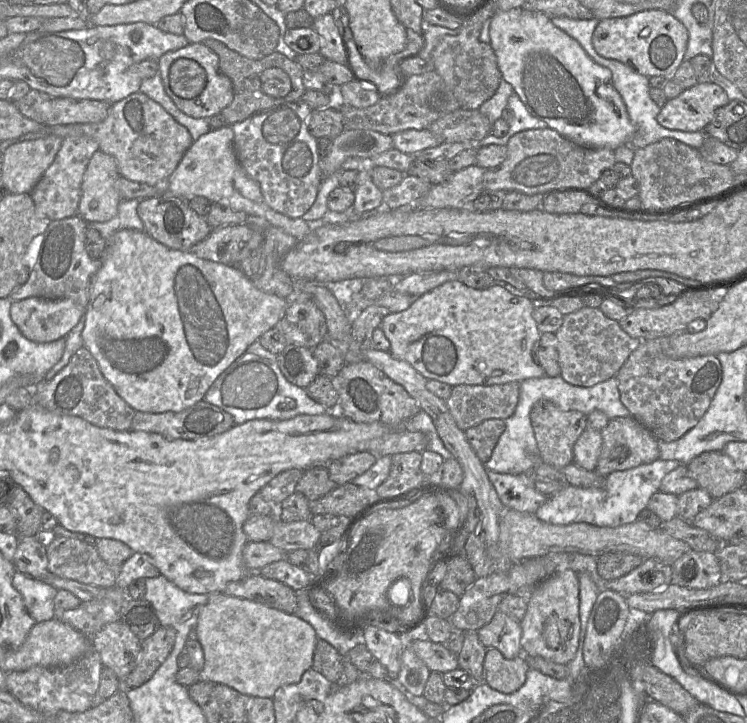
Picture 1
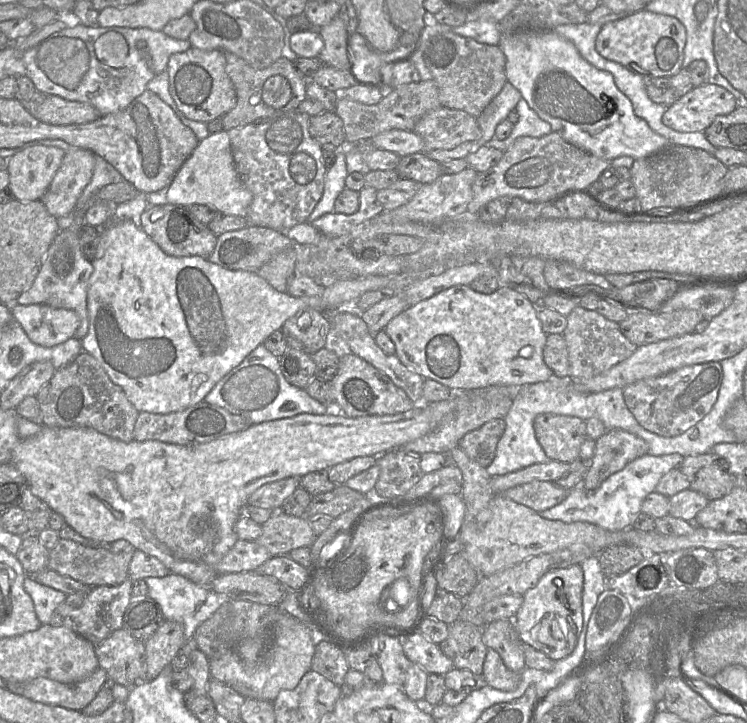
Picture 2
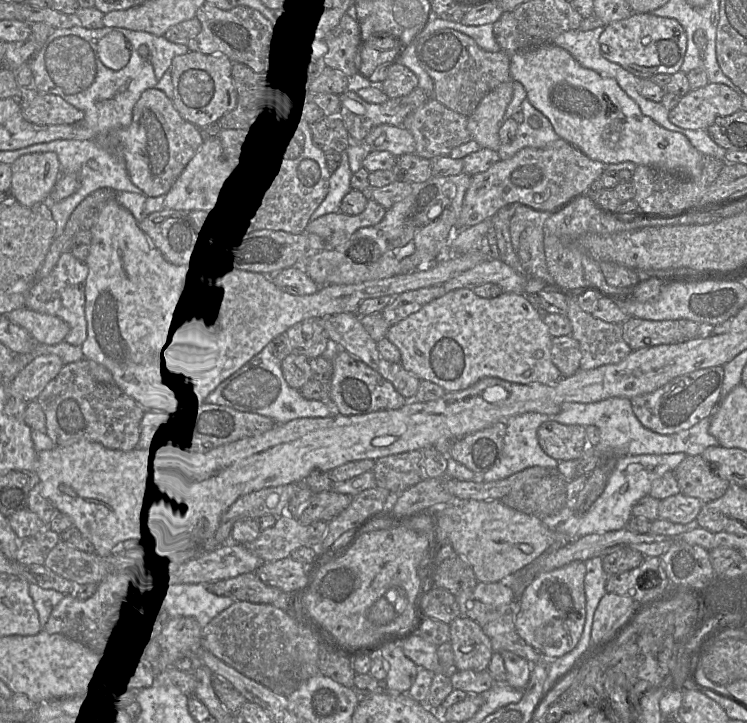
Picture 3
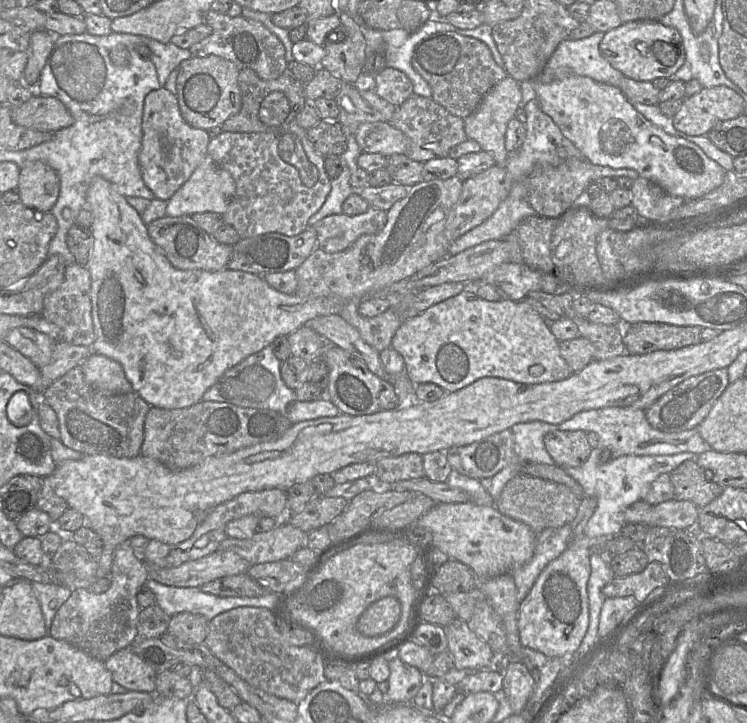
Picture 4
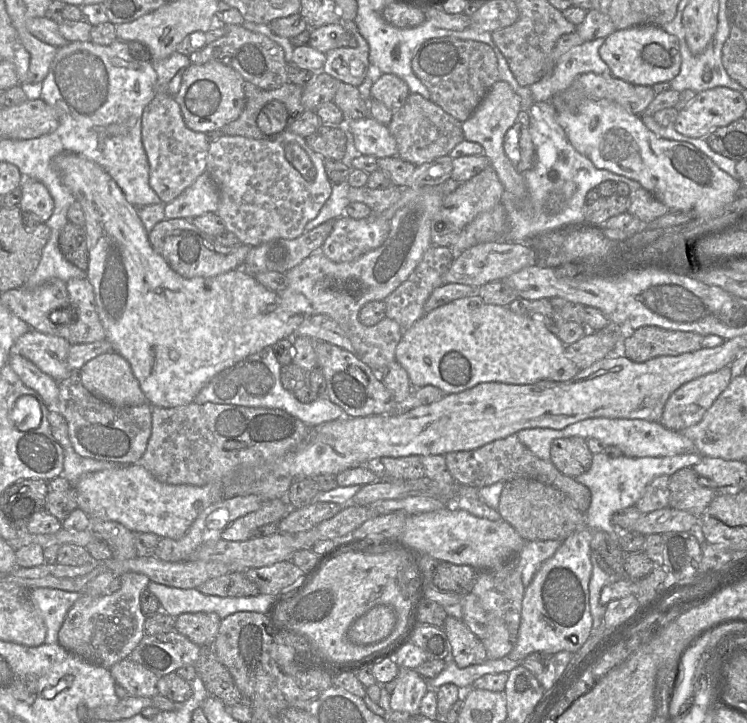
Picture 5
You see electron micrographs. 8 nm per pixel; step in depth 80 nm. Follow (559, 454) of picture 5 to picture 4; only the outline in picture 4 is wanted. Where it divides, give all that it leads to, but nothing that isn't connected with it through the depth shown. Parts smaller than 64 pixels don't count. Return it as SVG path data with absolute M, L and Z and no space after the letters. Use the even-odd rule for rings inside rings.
M582 430L551 431L544 436L544 444L556 465L564 469L583 465L592 450Z

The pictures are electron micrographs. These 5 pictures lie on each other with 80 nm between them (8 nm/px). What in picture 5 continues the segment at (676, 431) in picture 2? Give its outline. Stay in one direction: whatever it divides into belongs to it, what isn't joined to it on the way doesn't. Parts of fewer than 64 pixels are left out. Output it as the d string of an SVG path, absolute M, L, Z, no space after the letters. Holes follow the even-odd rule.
M725 366L685 383L670 395L659 422L677 432L697 424L731 380L731 368Z

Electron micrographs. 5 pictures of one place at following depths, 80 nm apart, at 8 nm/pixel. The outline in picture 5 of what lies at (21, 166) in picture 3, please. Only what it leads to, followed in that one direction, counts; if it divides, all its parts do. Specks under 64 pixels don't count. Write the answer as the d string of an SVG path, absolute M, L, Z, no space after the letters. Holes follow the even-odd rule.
M24 178L20 188L21 211L32 213L39 222L46 223L54 209L54 200L48 189L41 182L28 178Z

